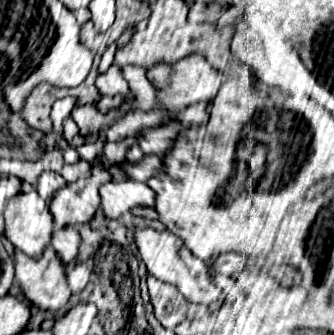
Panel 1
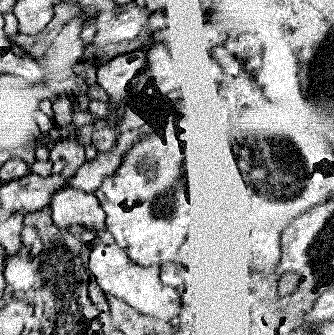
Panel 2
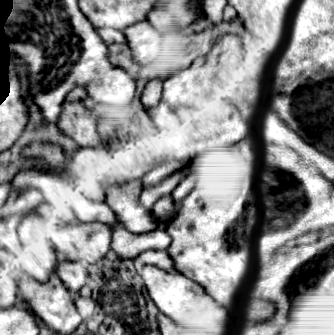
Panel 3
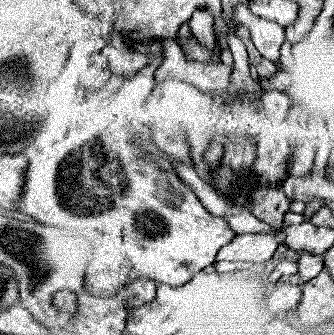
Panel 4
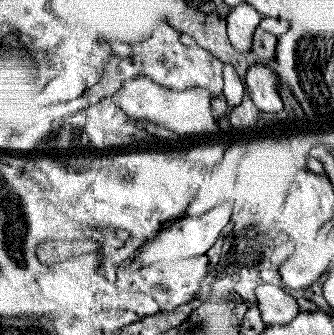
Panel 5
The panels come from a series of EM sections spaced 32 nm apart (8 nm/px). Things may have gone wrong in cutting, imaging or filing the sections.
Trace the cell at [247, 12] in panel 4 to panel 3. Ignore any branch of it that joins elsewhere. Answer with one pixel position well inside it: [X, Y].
[144, 42]

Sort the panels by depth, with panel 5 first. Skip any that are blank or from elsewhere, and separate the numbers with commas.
5, 3, 1, 2, 4

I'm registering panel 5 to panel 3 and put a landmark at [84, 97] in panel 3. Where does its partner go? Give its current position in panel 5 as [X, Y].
[288, 110]

